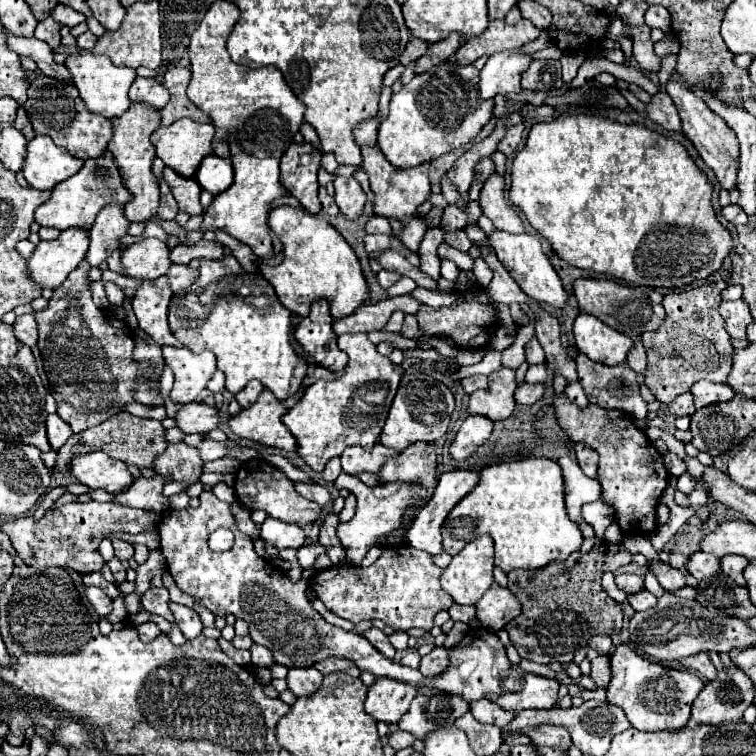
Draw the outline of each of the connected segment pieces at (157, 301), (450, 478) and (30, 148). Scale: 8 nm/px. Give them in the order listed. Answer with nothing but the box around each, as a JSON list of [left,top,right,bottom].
[[131,277,181,347],[407,469,479,555],[23,135,81,189]]

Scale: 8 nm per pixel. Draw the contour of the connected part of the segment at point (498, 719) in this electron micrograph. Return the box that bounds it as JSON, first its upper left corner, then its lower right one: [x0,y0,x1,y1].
[471,699,513,727]

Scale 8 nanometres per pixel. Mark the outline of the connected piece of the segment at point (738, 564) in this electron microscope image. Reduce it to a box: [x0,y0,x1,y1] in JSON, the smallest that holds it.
[721,555,747,585]

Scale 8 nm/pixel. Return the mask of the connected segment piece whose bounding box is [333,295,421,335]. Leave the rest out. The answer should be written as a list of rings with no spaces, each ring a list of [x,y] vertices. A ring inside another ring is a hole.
[[[401,295],[401,297],[387,297],[377,303],[363,303],[357,307],[351,315],[343,319],[333,321],[333,331],[337,335],[341,333],[369,333],[369,331],[383,331],[391,313],[401,309],[403,313],[417,313],[421,307],[419,301],[415,301],[411,295]]]

